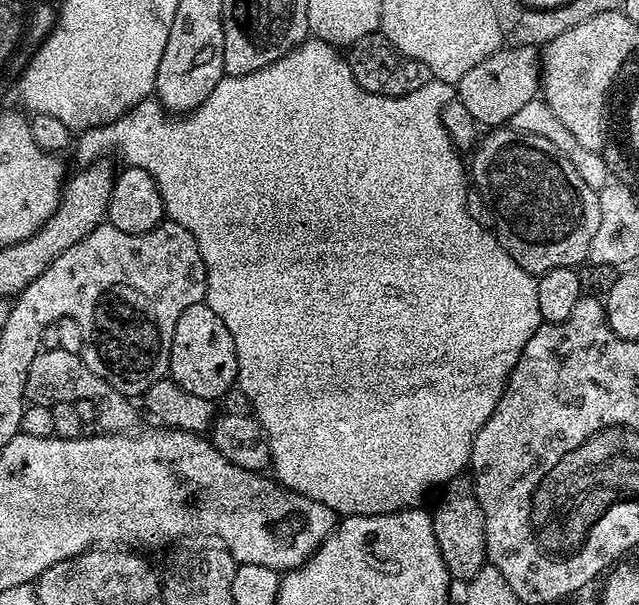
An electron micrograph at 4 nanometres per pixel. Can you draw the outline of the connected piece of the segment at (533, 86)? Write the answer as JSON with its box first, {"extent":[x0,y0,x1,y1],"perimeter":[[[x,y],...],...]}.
{"extent":[456,44,542,129],"perimeter":[[[513,44],[472,67],[456,84],[456,97],[467,113],[490,129],[509,124],[512,117],[542,89],[542,57],[535,45]]]}

